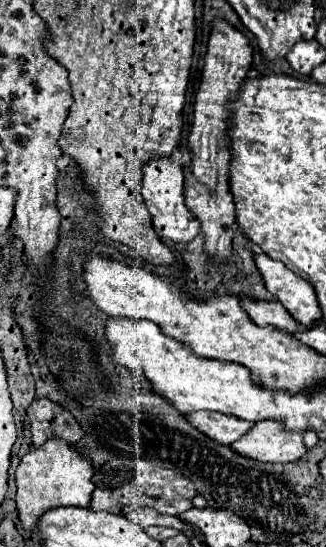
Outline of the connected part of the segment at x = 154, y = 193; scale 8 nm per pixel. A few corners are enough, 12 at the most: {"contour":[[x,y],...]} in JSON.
{"contour":[[144,165],[144,199],[158,235],[188,243],[200,221],[186,207],[182,165]]}

